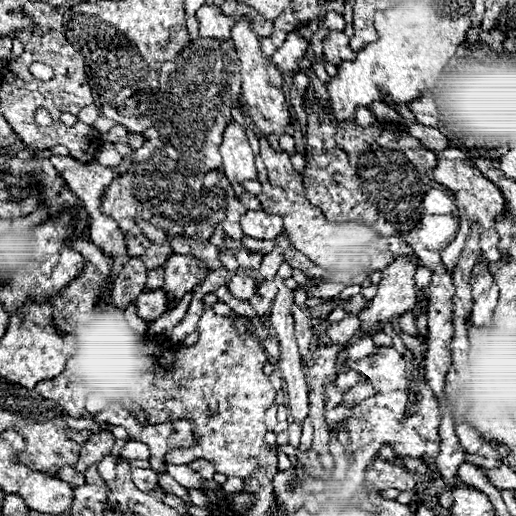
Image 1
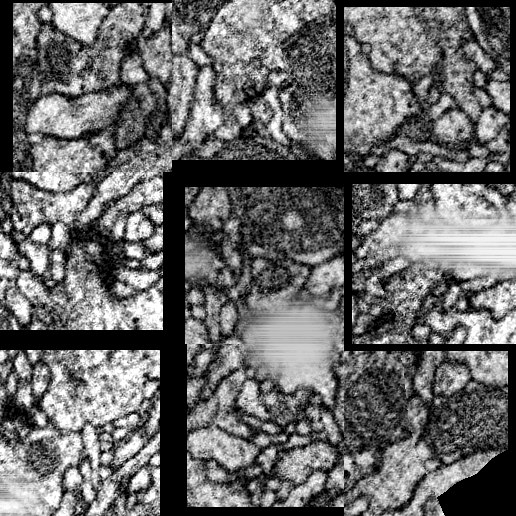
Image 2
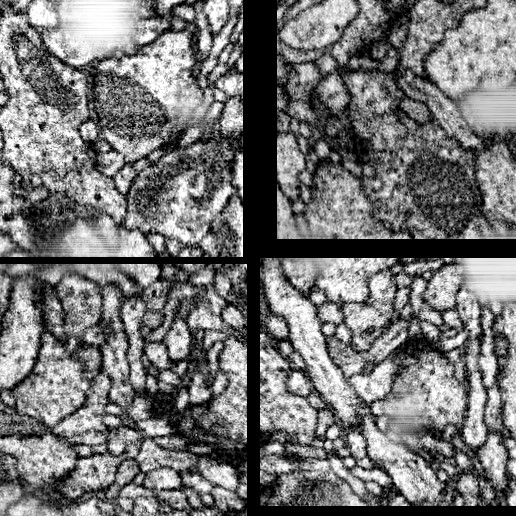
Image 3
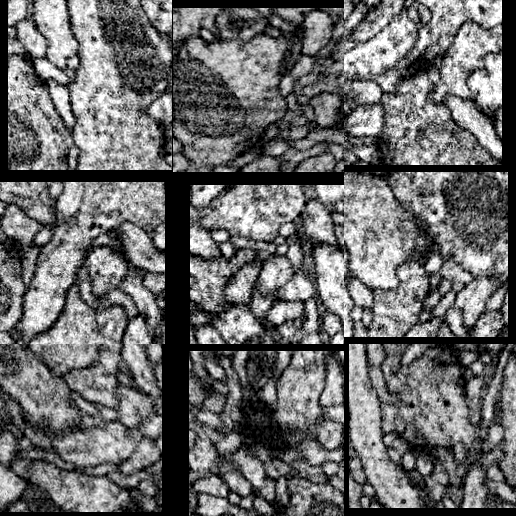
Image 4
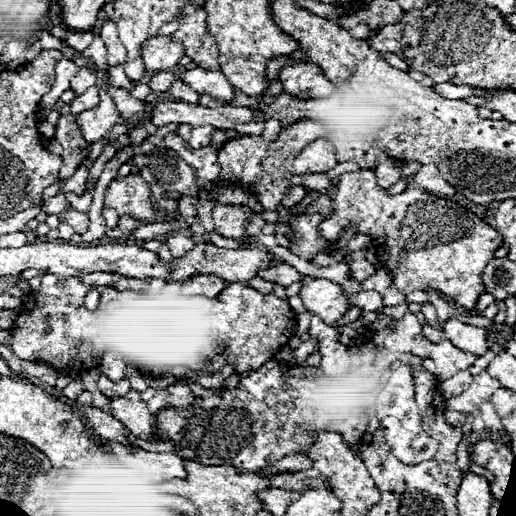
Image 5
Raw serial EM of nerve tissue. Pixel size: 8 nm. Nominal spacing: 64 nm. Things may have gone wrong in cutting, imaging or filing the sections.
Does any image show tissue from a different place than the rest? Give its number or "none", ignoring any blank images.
none

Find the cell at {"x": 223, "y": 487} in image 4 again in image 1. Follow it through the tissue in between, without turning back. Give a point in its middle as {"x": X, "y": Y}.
{"x": 135, "y": 450}

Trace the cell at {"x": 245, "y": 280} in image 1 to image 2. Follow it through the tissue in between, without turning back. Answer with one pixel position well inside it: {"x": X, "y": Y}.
{"x": 228, "y": 319}

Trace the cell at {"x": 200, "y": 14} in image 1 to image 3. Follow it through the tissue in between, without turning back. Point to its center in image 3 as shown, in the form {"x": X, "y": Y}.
{"x": 233, "y": 83}

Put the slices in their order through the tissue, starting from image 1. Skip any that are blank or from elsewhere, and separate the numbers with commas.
1, 2, 3, 4, 5

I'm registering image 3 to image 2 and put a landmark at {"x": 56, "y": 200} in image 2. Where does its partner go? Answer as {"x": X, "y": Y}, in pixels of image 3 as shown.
{"x": 96, "y": 401}

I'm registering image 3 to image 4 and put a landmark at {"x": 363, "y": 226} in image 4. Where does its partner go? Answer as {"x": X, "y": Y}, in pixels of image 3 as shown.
{"x": 347, "y": 230}

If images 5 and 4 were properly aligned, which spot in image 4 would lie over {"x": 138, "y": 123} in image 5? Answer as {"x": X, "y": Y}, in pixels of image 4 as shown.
{"x": 228, "y": 413}

